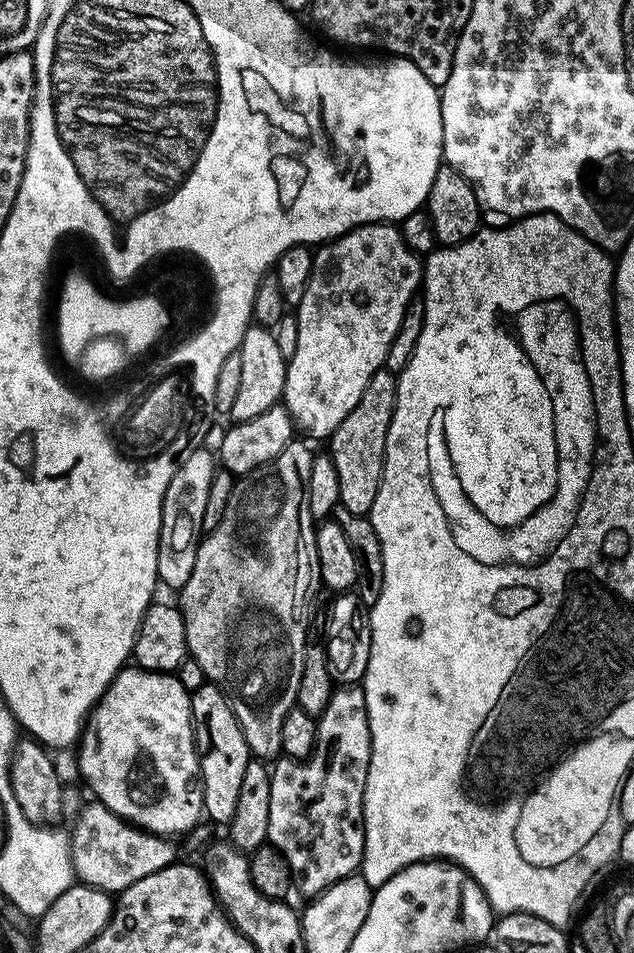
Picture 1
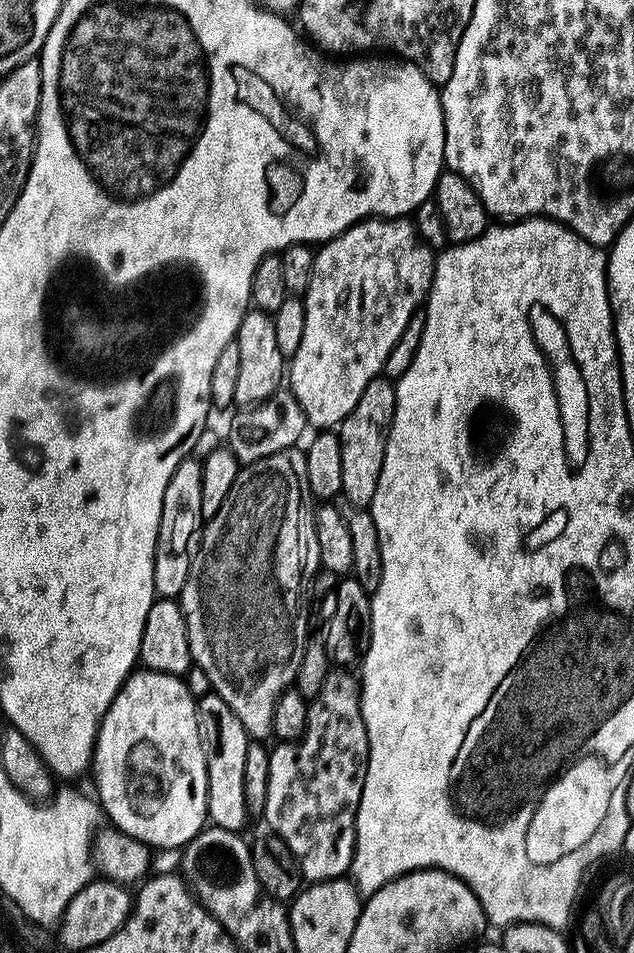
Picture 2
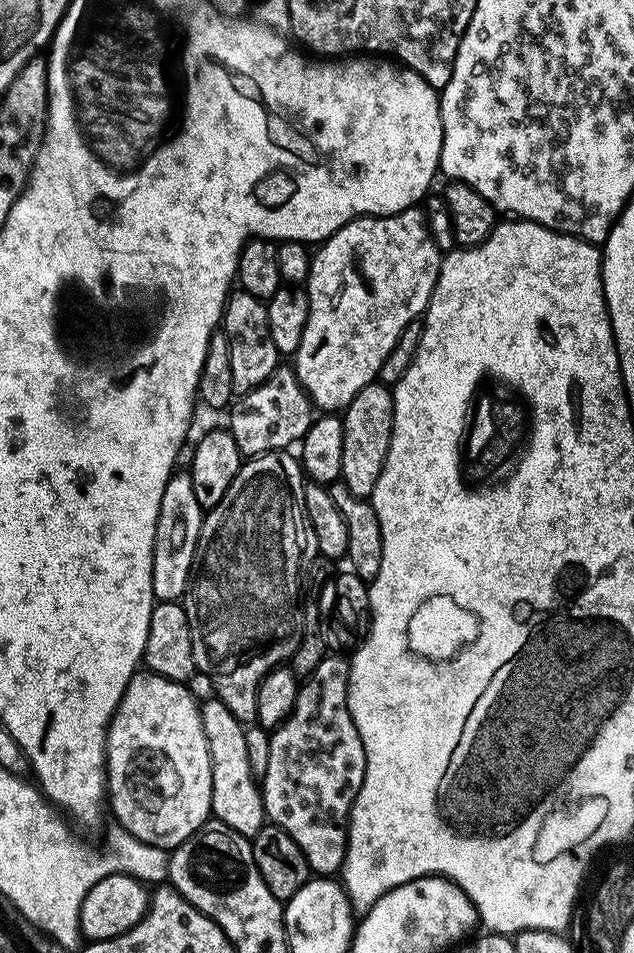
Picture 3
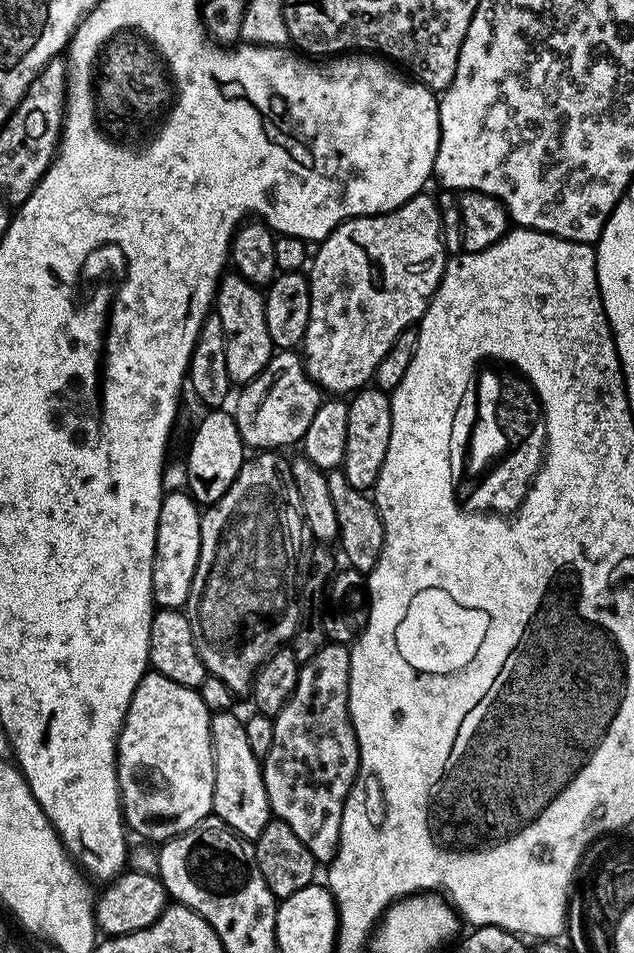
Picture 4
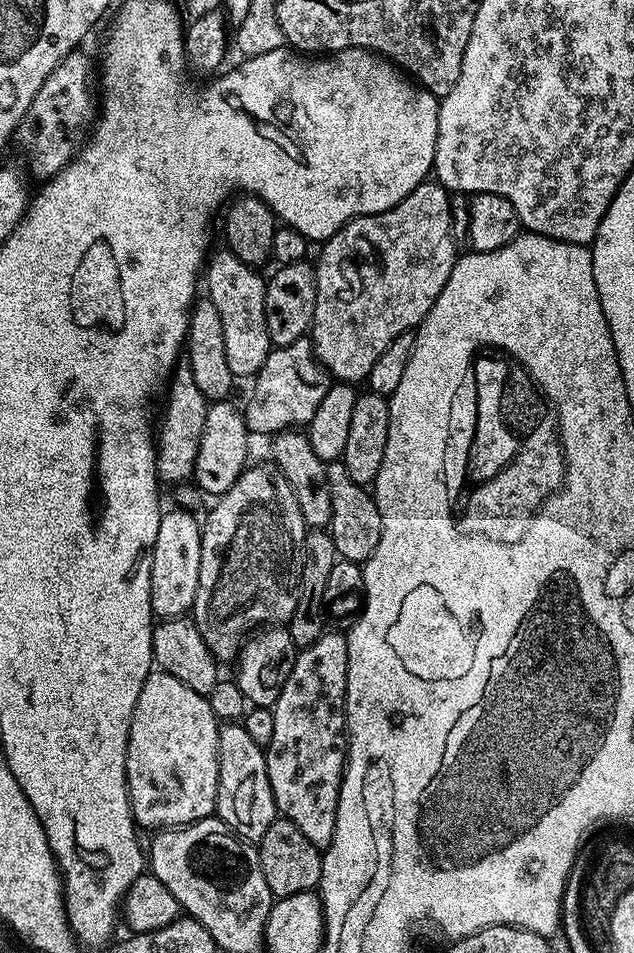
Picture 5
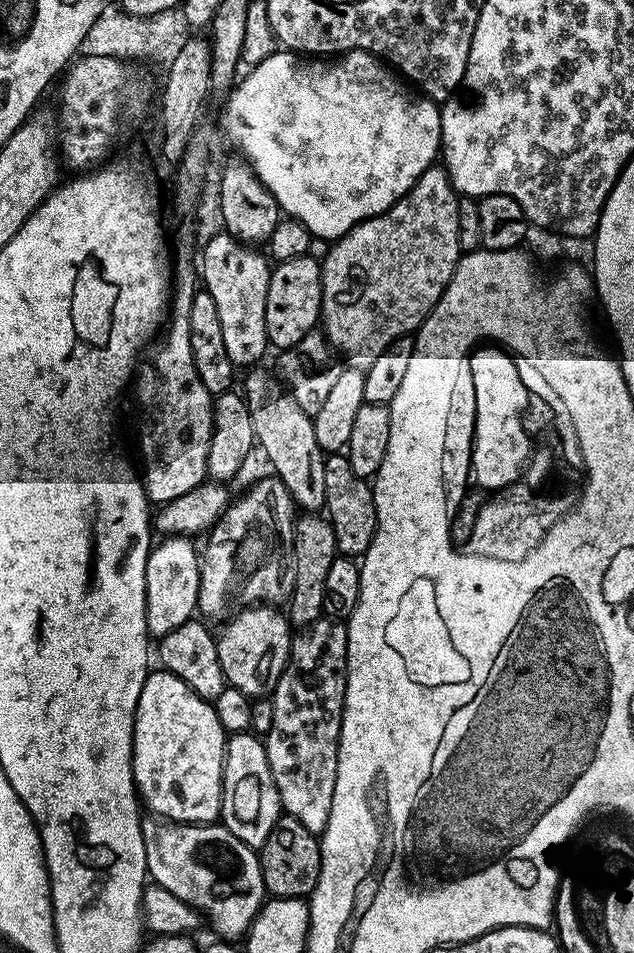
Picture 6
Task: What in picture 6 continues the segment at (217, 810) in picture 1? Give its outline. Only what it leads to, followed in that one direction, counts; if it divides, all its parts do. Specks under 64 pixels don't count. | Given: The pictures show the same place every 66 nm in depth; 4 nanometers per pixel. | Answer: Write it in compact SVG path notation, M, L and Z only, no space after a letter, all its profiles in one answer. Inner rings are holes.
M251 731L231 733L224 741L224 784L220 787L219 819L224 827L230 830L230 834L234 834L242 842L249 844L251 848L259 850L266 842L266 834L270 834L270 830L274 830L274 822L278 822L281 814L280 795L276 789L274 778L270 774L270 762L265 741Z

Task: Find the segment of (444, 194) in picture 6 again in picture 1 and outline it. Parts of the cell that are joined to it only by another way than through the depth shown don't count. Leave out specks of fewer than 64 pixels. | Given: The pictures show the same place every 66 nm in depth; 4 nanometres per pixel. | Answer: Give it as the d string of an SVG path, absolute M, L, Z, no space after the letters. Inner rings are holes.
M395 223L362 224L325 243L319 251L312 258L312 273L306 294L302 294L302 302L294 308L298 338L294 356L287 360L282 401L293 425L316 440L323 436L324 439L331 437L342 418L358 406L358 398L362 398L366 382L370 382L372 375L385 367L384 359L390 350L390 342L394 342L394 334L398 334L409 304L417 299L422 288L421 257L406 246Z

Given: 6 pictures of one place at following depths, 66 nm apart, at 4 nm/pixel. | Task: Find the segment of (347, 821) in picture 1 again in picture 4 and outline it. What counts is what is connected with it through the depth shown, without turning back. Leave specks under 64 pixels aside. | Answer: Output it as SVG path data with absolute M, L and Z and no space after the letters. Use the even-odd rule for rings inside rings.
M327 642L314 658L301 663L298 682L292 696L273 719L274 746L263 757L264 785L268 795L268 806L275 819L286 822L310 854L314 854L317 865L327 866L338 854L342 810L346 798L356 781L360 769L360 747L348 709L348 687L350 686L350 658L347 644Z

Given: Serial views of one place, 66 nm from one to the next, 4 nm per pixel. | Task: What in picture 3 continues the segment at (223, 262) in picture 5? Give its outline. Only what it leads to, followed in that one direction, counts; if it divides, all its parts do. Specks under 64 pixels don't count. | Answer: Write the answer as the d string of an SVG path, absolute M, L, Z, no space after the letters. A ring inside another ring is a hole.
M240 290L229 295L222 328L232 342L230 370L234 377L233 393L243 394L254 390L262 382L266 382L266 378L270 378L270 374L274 374L274 370L281 363L282 355L275 348L270 334L270 319L267 317L267 310L265 301L254 298L246 291Z

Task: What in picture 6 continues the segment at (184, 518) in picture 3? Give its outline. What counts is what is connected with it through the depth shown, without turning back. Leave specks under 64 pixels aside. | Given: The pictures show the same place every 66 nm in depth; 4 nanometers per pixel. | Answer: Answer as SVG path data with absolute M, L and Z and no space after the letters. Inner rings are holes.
M165 535L160 541L148 553L146 562L146 626L152 638L170 634L182 622L193 619L200 602L201 553L192 545L195 543L181 535Z

